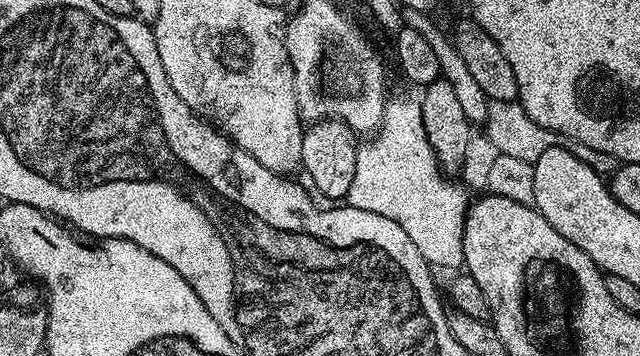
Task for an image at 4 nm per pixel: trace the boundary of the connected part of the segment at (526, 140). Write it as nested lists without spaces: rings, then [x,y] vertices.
[[[494,101],[490,103],[488,105],[485,131],[487,131],[487,138],[494,147],[494,151],[531,163],[535,163],[537,158],[545,154],[546,150],[555,147],[566,147],[575,158],[581,159],[581,162],[585,162],[594,172],[602,176],[610,176],[622,164],[622,161],[613,157],[613,154],[595,150],[591,146],[586,146],[585,143],[569,140],[567,135],[537,125],[537,122],[533,122],[525,114],[523,105],[516,101]]]

